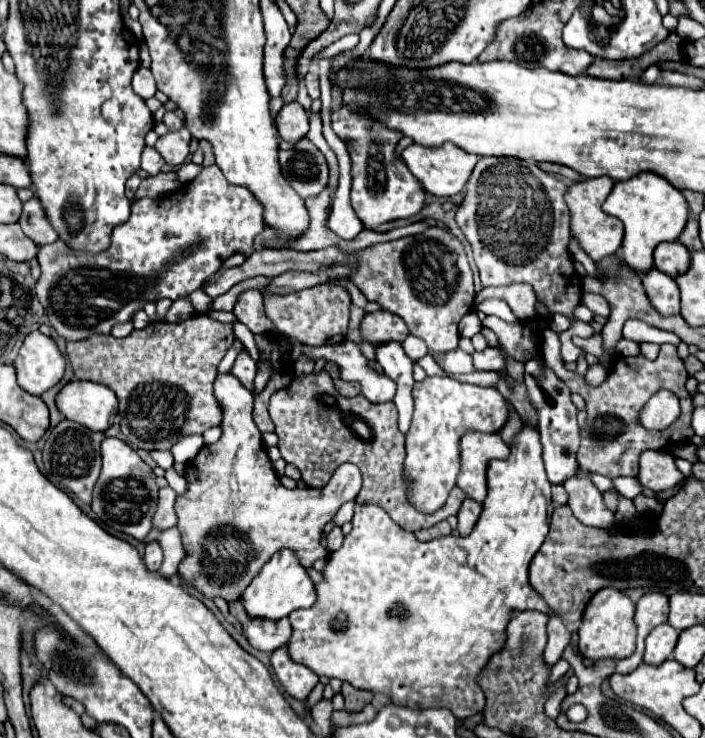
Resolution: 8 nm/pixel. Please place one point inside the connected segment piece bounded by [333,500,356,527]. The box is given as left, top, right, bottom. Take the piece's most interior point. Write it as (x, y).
(345, 513)

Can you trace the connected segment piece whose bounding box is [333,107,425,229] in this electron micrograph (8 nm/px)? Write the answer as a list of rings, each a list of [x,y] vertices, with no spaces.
[[[341,107],[339,111],[333,113],[333,131],[343,141],[351,141],[351,145],[347,147],[353,165],[351,205],[367,229],[375,229],[385,221],[411,217],[423,207],[425,191],[421,183],[395,155],[395,145],[401,139],[397,131],[391,131],[381,123],[371,123],[371,119],[363,119],[361,115],[347,111],[347,107]]]

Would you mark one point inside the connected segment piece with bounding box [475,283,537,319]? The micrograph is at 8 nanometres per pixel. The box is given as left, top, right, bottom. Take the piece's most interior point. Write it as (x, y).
(521, 299)

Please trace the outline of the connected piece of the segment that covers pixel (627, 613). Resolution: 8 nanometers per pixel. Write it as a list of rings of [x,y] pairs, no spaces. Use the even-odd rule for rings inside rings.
[[[603,589],[597,591],[591,601],[587,603],[579,627],[579,651],[587,659],[625,659],[633,655],[635,651],[635,623],[633,623],[633,613],[635,613],[635,603],[621,591],[615,589]]]

